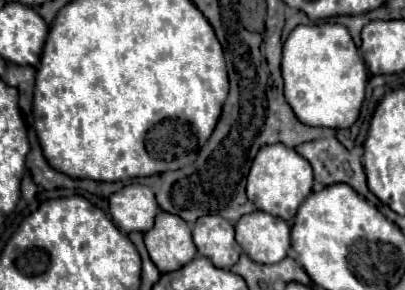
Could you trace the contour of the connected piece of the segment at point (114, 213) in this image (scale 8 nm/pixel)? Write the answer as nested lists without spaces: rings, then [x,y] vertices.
[[[129,184],[111,196],[109,212],[123,234],[147,232],[153,228],[159,206],[149,186]]]

